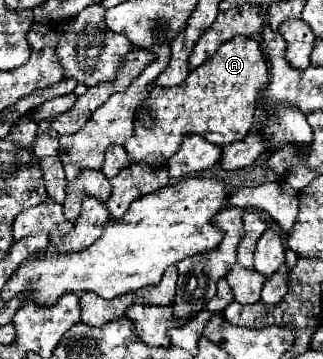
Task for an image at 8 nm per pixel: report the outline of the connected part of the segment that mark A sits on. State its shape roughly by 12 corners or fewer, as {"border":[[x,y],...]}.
{"border":[[224,42],[180,84],[154,86],[124,144],[164,166],[188,134],[216,146],[254,122],[268,68]]}

